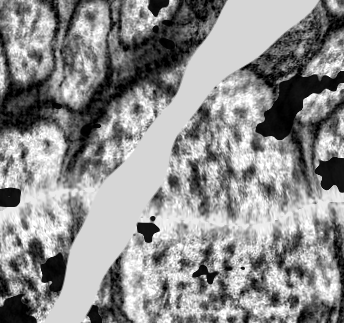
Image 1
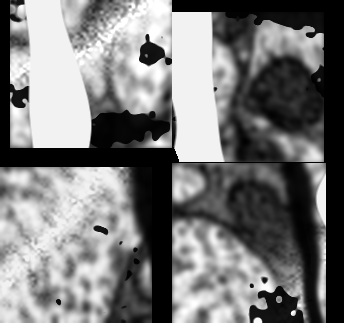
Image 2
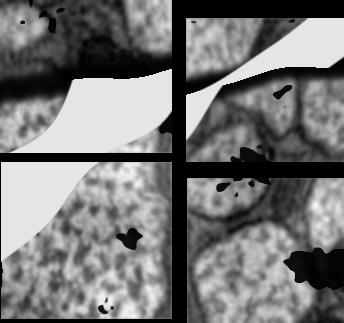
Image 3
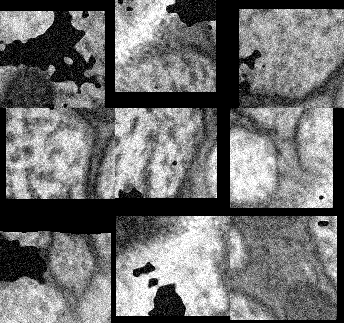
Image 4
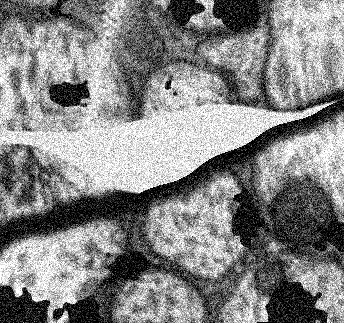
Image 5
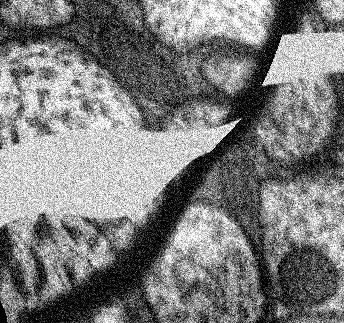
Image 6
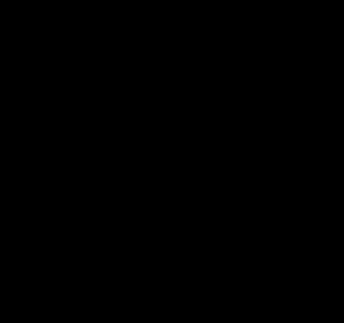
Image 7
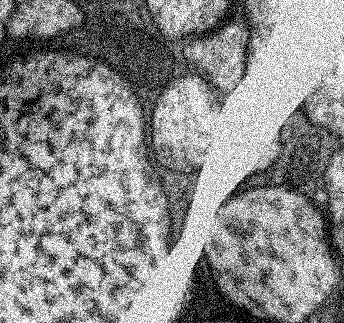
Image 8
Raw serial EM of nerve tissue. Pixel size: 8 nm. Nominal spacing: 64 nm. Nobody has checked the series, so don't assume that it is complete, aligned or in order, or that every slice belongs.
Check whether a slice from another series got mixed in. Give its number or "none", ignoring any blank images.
1

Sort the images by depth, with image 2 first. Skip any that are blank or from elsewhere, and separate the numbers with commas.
2, 5, 6, 3, 8, 4

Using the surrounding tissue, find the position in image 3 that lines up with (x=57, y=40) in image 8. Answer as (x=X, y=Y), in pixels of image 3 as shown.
(x=28, y=57)

